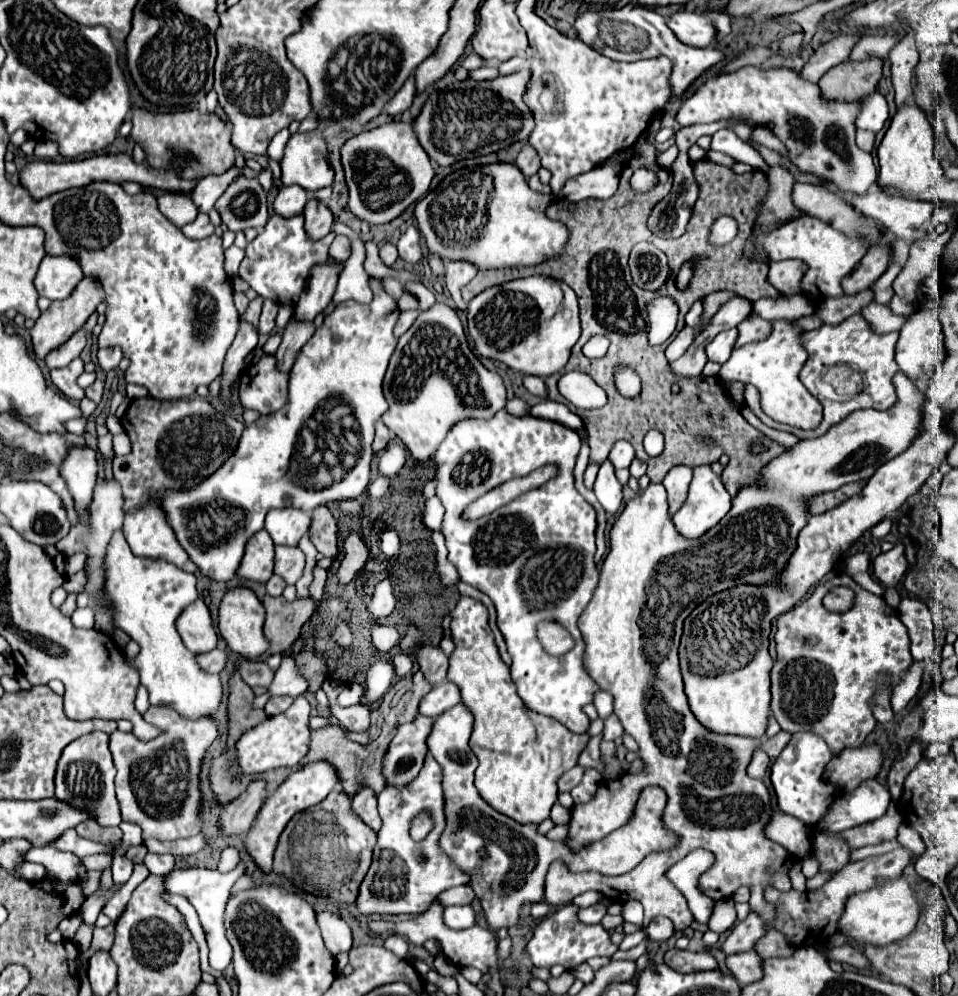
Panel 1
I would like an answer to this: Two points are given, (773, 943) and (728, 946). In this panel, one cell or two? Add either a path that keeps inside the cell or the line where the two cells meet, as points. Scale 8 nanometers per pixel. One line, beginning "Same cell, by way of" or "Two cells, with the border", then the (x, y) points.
Two cells, with the border (753, 949), (753, 946), (756, 946), (756, 943), (760, 941), (760, 939), (763, 937), (765, 928)

